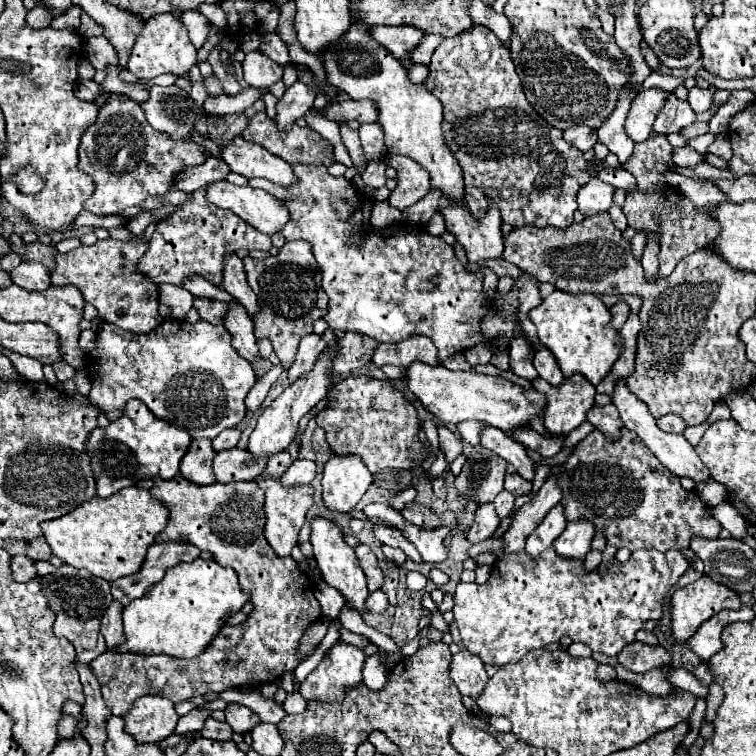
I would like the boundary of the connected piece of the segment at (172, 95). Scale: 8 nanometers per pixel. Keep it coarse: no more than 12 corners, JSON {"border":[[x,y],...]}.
{"border":[[176,84],[140,104],[154,130],[190,140],[196,104]]}

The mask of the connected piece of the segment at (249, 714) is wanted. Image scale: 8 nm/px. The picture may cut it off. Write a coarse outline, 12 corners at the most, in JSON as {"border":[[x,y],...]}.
{"border":[[240,704],[226,708],[226,722],[234,732],[246,734],[260,724],[258,714]]}

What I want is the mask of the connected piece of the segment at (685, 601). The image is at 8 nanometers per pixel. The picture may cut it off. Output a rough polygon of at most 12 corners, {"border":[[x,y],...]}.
{"border":[[708,576],[672,596],[672,632],[688,640],[720,610],[738,610],[734,590]]}

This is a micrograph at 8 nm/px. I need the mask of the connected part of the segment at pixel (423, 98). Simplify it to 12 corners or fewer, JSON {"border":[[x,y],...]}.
{"border":[[352,20],[320,60],[332,86],[376,102],[386,148],[464,204],[442,102]]}

